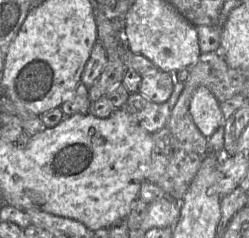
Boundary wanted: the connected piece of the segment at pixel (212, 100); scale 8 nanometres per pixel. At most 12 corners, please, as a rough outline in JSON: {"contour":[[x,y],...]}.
{"contour":[[207,87],[195,90],[189,110],[207,138],[224,124]]}

